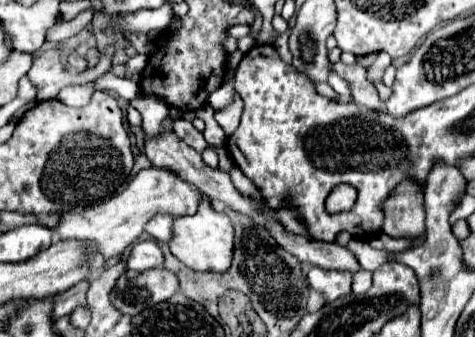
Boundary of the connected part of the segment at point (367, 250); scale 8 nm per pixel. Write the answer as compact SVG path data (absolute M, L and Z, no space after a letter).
M354 237L354 239L348 243L348 247L350 247L350 251L356 253L358 261L360 261L362 267L368 269L368 271L374 271L374 269L378 269L382 263L386 263L386 251L376 251L371 245L368 245L366 239Z

